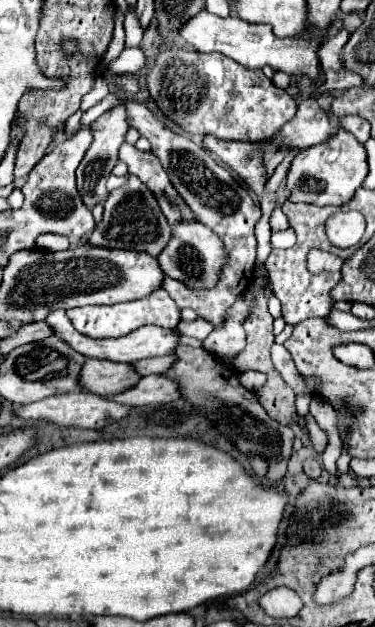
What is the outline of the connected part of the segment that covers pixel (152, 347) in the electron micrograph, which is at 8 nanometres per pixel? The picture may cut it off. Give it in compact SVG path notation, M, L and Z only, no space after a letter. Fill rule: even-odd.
M52 311L46 317L46 323L50 323L52 329L56 331L56 335L60 335L78 353L82 353L86 357L110 359L110 361L118 361L118 363L134 363L134 361L148 359L148 357L172 355L176 351L176 347L180 345L178 343L178 339L180 339L180 331L178 329L164 329L164 327L154 327L154 325L140 327L138 331L132 331L130 335L124 335L124 337L118 337L118 339L90 339L90 337L84 337L82 333L74 331L70 319L66 317L66 311ZM134 357L138 357L138 359L134 359Z

